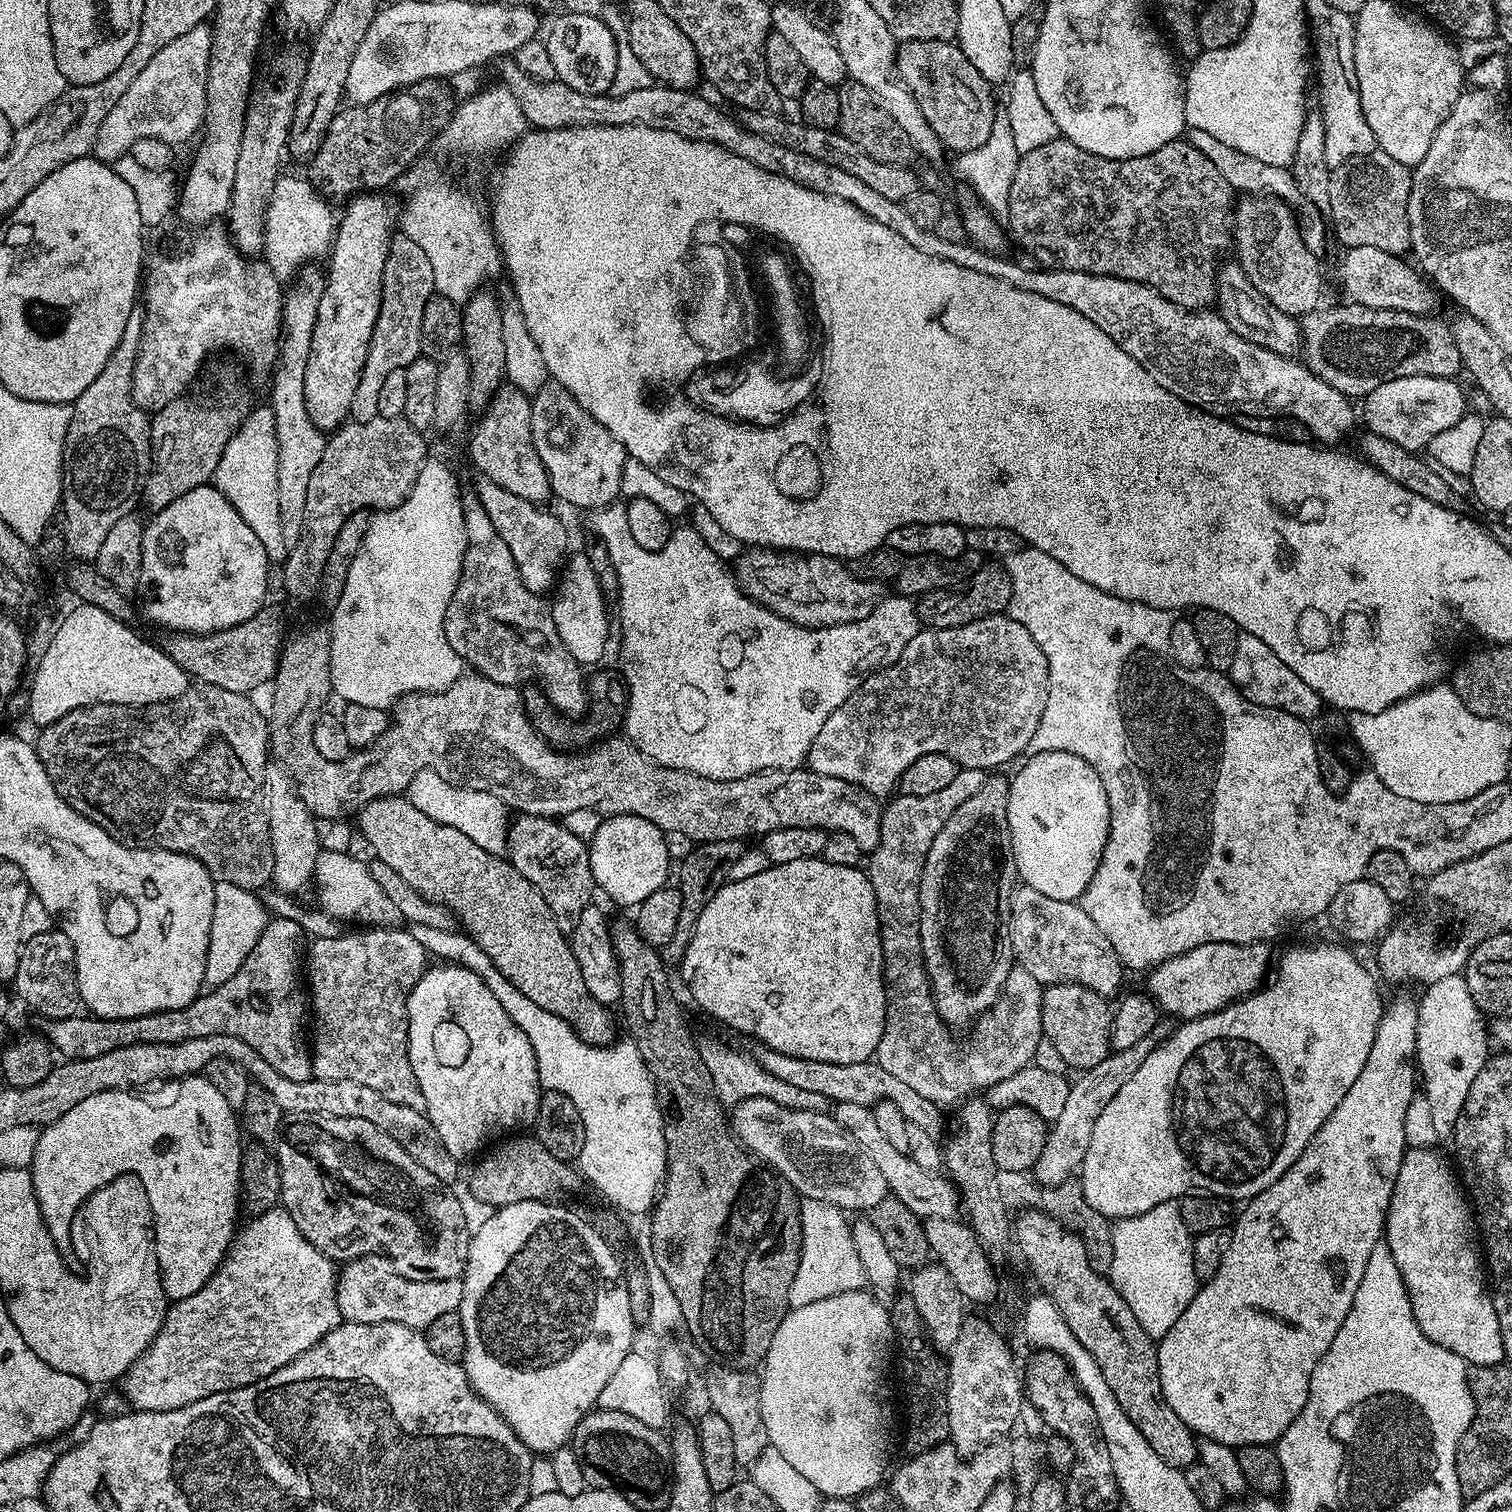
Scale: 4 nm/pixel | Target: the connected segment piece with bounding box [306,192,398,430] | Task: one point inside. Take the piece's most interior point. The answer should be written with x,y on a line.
348,311

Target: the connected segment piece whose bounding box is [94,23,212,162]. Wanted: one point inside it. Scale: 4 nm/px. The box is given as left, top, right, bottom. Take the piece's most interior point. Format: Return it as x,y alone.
169,99

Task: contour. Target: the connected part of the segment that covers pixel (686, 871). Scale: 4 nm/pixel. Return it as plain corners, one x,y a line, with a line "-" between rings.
709,840
695,845
694,850
679,863
680,881
678,881
678,887
682,894
682,911
678,916
674,937
662,949
665,963
676,964
683,959
690,938
693,937
693,932
696,929
698,918
702,916
706,906
713,900
714,894
723,884
727,883
732,864
741,857
745,850
745,845
740,840

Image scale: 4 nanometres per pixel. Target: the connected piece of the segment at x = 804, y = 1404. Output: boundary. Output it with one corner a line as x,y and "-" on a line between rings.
900,1200
901,1208
908,1211
908,1215
915,1216
916,1224
920,1225
920,1232
923,1232
925,1243
925,1257
919,1264
904,1263
900,1260
900,1255
893,1251
893,1245
888,1244
887,1237
884,1237
883,1229
877,1224
876,1216
881,1207
881,1202
876,1204
864,1205
856,1218
861,1224
868,1224
876,1235
880,1236
881,1244
887,1249
888,1256
892,1257
893,1268
896,1268
896,1279
894,1279
892,1287
881,1287
876,1284
876,1280
869,1275
868,1267
865,1267
865,1262
861,1259
860,1248
857,1248
856,1236
851,1234
852,1249
856,1252
856,1259
859,1260
861,1268
861,1276
863,1279
860,1284
854,1288
844,1288
838,1292
829,1293
828,1296
816,1297
816,1300
809,1300
808,1306
801,1308
792,1308
780,1321
778,1330
772,1333
772,1341
768,1347
768,1353
762,1365
762,1379
760,1381
760,1397
762,1398
762,1422
766,1422
766,1434
768,1435
768,1443
771,1447
777,1448
782,1454
782,1458
786,1458
786,1462
790,1462
790,1466
794,1466
794,1470
798,1470
798,1474
803,1474
810,1482
814,1482
814,1486
819,1490
821,1497
824,1498
859,1498
864,1493
869,1492
872,1488
877,1487
881,1483
880,1480
889,1471
888,1456
900,1456
899,1458
911,1458
921,1456
922,1454
930,1454
936,1452
940,1446
944,1446
944,1430
948,1430
952,1426
952,1418
948,1412
944,1412
944,1396
946,1392
952,1391
952,1374
950,1374
950,1346
958,1346
960,1336
964,1336
964,1315
967,1309
964,1308
960,1312
960,1324
958,1324
958,1332
954,1336
954,1340
946,1346
938,1344
938,1340
934,1338
934,1332
928,1324
928,1320
924,1318
920,1304
916,1300
916,1278
922,1272
928,1272
932,1268
944,1270
952,1282
955,1281
955,1276
952,1273
952,1268
945,1263
944,1257
940,1252
936,1251
936,1245
932,1244
932,1240
928,1237
928,1224
933,1220
947,1220
950,1216
941,1217
939,1213
923,1213
918,1212
910,1204

